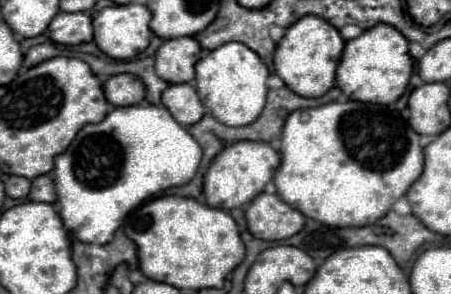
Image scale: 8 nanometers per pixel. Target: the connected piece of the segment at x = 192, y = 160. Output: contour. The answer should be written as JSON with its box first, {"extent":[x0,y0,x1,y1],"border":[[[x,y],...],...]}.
{"extent":[55,104,201,244],"border":[[[137,104],[137,106],[125,106],[125,108],[113,108],[101,122],[97,124],[87,124],[79,130],[79,134],[75,136],[75,140],[71,142],[71,146],[65,150],[65,154],[57,156],[55,160],[55,188],[57,188],[57,200],[59,200],[59,214],[61,214],[61,220],[65,224],[65,228],[81,242],[93,242],[93,244],[107,244],[111,238],[113,238],[113,232],[121,226],[123,218],[133,210],[137,208],[141,202],[153,198],[155,194],[171,188],[171,186],[181,186],[181,184],[187,184],[197,168],[199,168],[199,162],[201,162],[201,146],[197,144],[197,140],[185,130],[185,126],[177,124],[173,120],[173,116],[169,116],[169,110],[165,106],[155,106],[155,104]]]}

